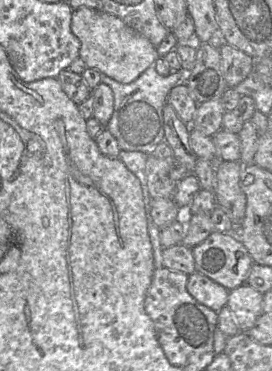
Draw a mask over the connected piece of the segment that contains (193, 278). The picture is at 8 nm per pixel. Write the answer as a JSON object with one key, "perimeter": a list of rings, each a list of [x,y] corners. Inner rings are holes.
{"perimeter":[[[199,272],[189,275],[187,290],[199,303],[213,311],[218,312],[227,305],[229,290]]]}

